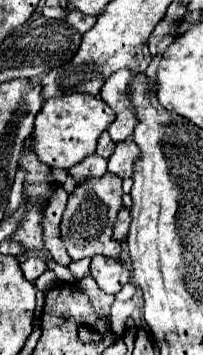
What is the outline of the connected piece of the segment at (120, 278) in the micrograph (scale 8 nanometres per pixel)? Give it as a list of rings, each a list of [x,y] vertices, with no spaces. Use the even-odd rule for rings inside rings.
[[[95,255],[91,263],[91,275],[105,293],[117,293],[125,283],[131,281],[131,269],[123,261]]]

